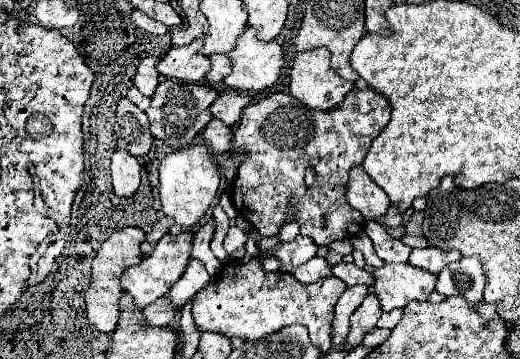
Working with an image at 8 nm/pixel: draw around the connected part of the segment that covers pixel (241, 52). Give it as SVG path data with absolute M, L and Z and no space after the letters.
M246 28L242 32L242 36L238 38L236 48L228 54L230 62L232 62L232 72L224 78L224 86L228 90L236 90L242 94L250 94L250 92L262 92L270 86L276 84L282 64L284 64L284 52L276 42L260 42L256 38L258 28Z

